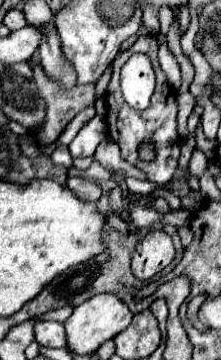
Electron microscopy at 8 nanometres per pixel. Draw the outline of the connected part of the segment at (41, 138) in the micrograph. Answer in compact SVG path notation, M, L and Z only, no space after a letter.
M33 66L33 78L37 80L39 96L45 100L47 106L45 120L37 128L29 130L27 136L17 136L17 140L19 144L23 140L33 140L37 146L49 146L61 136L69 120L73 120L83 108L95 102L95 86L87 84L63 90L47 80L41 66Z

